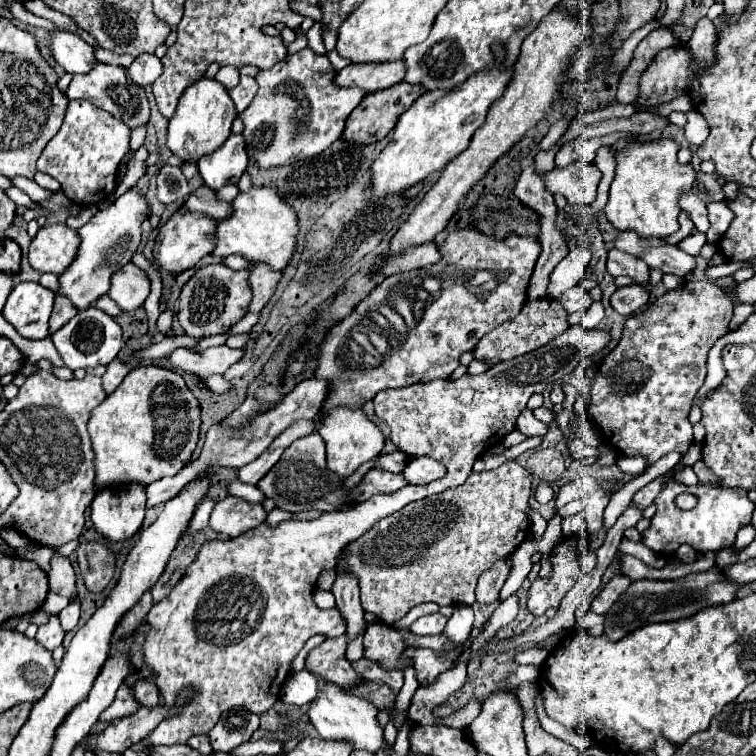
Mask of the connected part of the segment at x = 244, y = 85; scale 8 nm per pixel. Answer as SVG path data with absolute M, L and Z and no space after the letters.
M242 76L242 78L240 78L240 84L230 90L230 96L232 96L232 100L234 100L236 110L242 112L242 110L252 102L252 98L256 96L256 92L258 92L256 80L250 78L250 76Z

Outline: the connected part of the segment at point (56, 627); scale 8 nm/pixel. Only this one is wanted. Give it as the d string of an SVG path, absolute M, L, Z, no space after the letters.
M50 614L50 618L48 618L48 622L46 624L42 624L40 628L38 628L38 634L36 634L36 640L46 648L46 650L54 650L54 648L58 648L58 646L62 646L62 642L64 642L64 630L62 630L62 626L60 626L60 618L56 616L56 614Z

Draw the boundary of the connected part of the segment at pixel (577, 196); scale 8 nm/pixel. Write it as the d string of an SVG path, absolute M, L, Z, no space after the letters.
M570 164L566 168L554 168L546 174L546 188L552 194L566 196L568 204L588 206L596 198L598 182L602 180L602 172L596 164Z

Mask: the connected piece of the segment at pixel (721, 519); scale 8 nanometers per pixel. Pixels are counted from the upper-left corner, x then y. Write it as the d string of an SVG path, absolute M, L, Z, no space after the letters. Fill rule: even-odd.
M668 482L668 486L658 494L654 504L656 514L652 516L650 528L642 536L644 544L662 556L672 556L680 544L690 544L698 552L732 546L736 540L736 532L751 522L755 508L755 503L748 498L748 491L742 488L722 488L712 484L686 486L680 482ZM682 492L698 496L698 504L692 510L676 508L674 498Z

